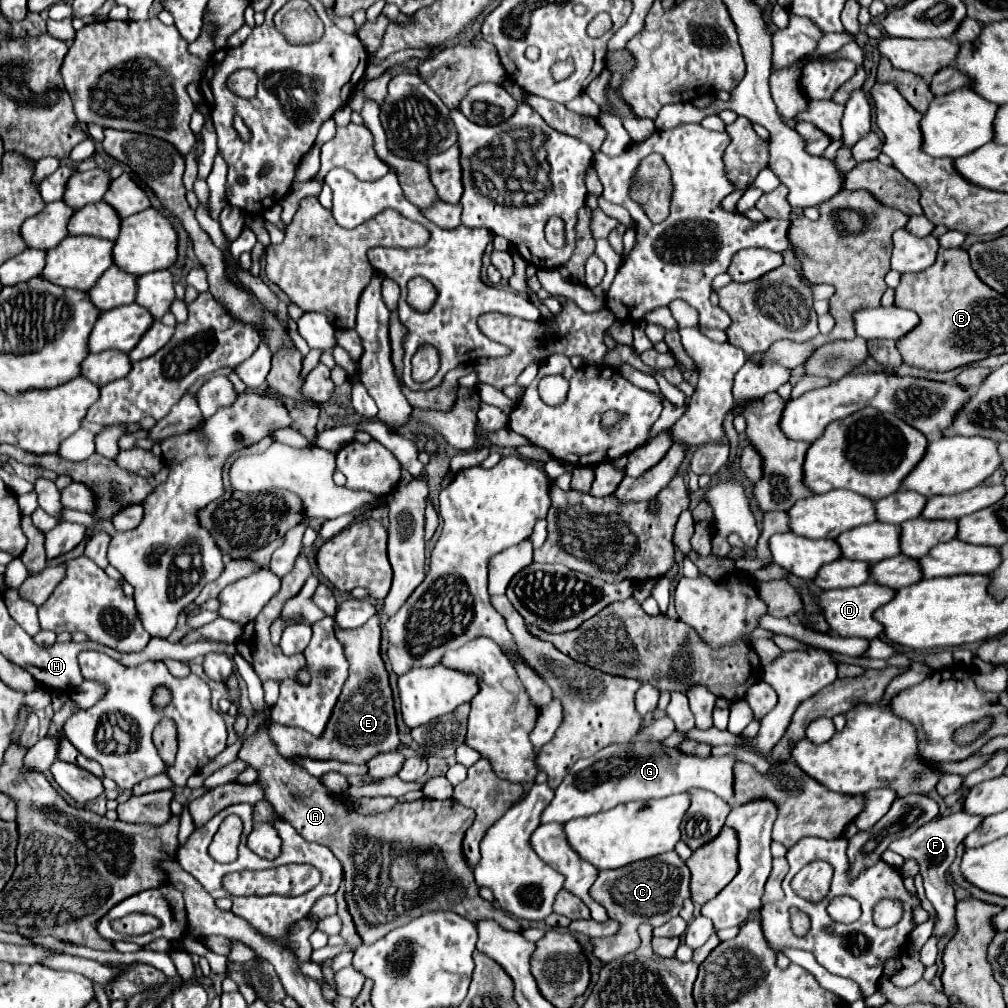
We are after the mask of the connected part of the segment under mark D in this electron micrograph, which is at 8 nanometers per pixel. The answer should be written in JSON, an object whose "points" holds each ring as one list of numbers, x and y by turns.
{"points":[[866,582,862,586,856,588,844,588,844,590,826,590,820,596,820,610,824,612,828,624,832,626,832,632,840,634,840,636,860,636,866,640,878,638,884,630,884,626,880,622,874,620,874,612,888,604,894,598,896,590,888,588,888,586,880,586,876,582]]}

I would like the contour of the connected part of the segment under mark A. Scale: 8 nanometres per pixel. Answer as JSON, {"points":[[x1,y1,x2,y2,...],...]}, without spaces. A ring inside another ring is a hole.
{"points":[[262,728,256,736,244,740,238,758,248,762,252,768,260,772,258,784,268,784,268,802,274,806,274,810,280,816,284,816,304,840,320,842,328,846,344,864,346,902,364,944,372,944,382,936,386,936,388,932,392,932,394,928,400,928,410,920,422,916,424,912,436,912,436,910,456,912,474,924,480,920,496,920,504,930,522,932,516,918,508,916,500,908,494,908,490,902,480,898,478,886,474,884,474,874,460,852,464,832,474,822,474,812,470,808,458,804,456,800,438,802,438,800,420,798,414,802,402,802,402,804,398,802,394,808,386,812,366,814,366,816,358,814,354,808,344,804,344,800,338,794,332,794,326,786,322,786,318,778,310,776,294,762,280,756,276,752,276,746,268,738,266,728]]}

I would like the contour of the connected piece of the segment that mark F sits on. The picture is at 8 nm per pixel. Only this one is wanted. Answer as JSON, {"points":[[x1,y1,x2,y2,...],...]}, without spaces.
{"points":[[960,812,960,814,950,814,950,816,940,816,928,824,924,824,922,828,918,828,912,836,908,838,900,838,896,842,892,842,888,848,898,852,900,856,904,856,906,860,908,858,916,858,920,862,920,872,922,872,922,878,924,878,924,890,926,890,926,898,932,902,936,914,938,914,938,920,934,924,934,932,932,936,928,938,928,942,922,946,920,950,920,960,926,964,926,966,932,966,935,964,936,956,938,956,938,942,950,934,956,926,954,922,954,904,956,904,956,898,954,898,954,886,952,884,946,884,948,876,948,868,950,864,954,862,956,858,956,848,958,844,962,844,962,840,974,832,980,824,982,824,984,816,974,816,974,814,968,814,968,812]]}

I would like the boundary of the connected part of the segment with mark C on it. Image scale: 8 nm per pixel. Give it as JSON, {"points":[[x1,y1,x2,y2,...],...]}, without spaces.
{"points":[[666,852,616,870,602,870,590,888,590,896,608,910,610,918,620,922,620,932,616,936,592,940,596,958,602,962,612,962,628,956,640,946,638,924,646,922,660,926,680,912,682,902,690,896,690,870,676,852]]}

